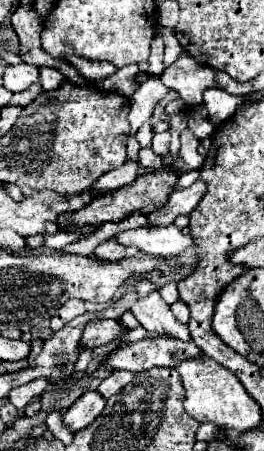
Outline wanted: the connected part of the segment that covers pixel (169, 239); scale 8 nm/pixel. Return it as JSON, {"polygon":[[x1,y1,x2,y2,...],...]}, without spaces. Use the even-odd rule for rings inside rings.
{"polygon":[[176,225,168,227,140,227,132,231,122,231,114,237,126,247,136,247,144,255,152,257,174,257,186,247,192,247,192,237,182,233]]}

